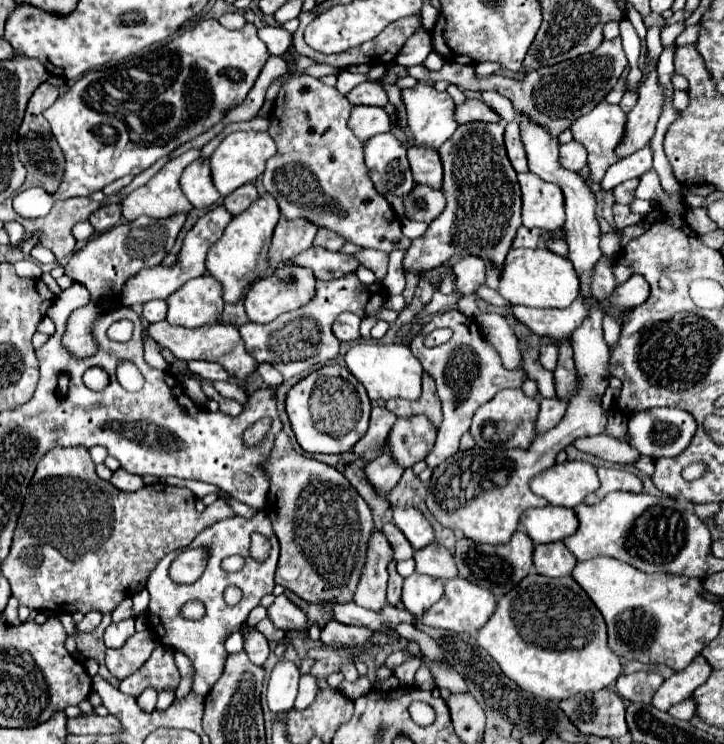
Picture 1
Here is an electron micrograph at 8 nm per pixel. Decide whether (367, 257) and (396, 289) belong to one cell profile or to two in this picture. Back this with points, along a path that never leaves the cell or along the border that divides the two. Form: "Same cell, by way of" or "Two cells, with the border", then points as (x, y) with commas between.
Two cells, with the border (382, 285), (383, 280), (387, 275), (389, 265), (389, 254)

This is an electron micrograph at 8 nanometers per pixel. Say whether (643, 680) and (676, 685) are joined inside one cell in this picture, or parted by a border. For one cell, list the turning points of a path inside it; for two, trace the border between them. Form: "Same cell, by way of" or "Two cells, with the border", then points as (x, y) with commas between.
Two cells, with the border (651, 704), (654, 695), (656, 694), (656, 691), (658, 691), (658, 689), (664, 684), (665, 680)

